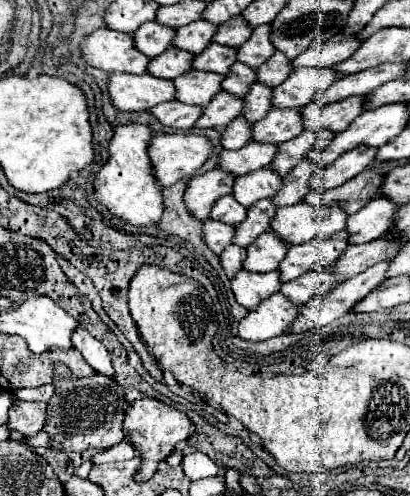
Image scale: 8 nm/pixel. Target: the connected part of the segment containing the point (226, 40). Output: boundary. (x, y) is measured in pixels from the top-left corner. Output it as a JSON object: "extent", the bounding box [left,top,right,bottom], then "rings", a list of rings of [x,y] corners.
{"extent":[213,16,253,48],"rings":[[[237,16],[237,18],[231,18],[229,22],[225,22],[225,24],[219,26],[217,34],[213,36],[213,42],[239,48],[241,44],[245,44],[249,40],[251,32],[253,32],[253,28],[245,22],[245,18]]]}

